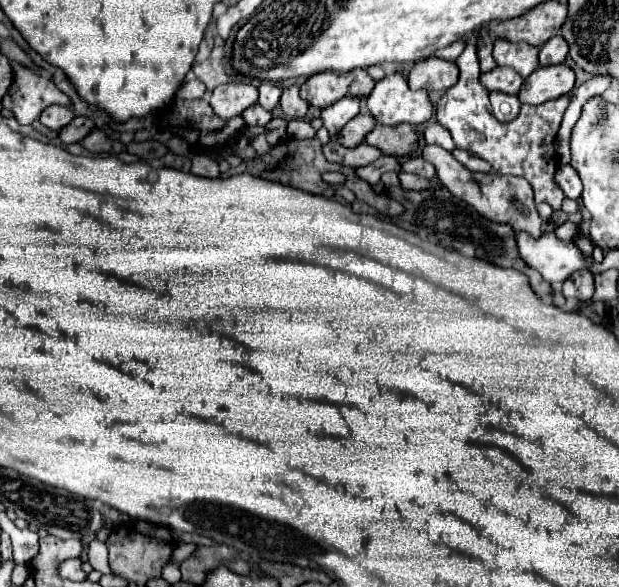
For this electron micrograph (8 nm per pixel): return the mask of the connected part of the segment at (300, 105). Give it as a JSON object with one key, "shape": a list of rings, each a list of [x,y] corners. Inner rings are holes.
{"shape":[[[291,85],[287,89],[283,89],[283,95],[281,95],[281,109],[283,109],[283,115],[285,119],[303,119],[307,115],[307,103],[299,97],[299,87],[297,85]]]}

